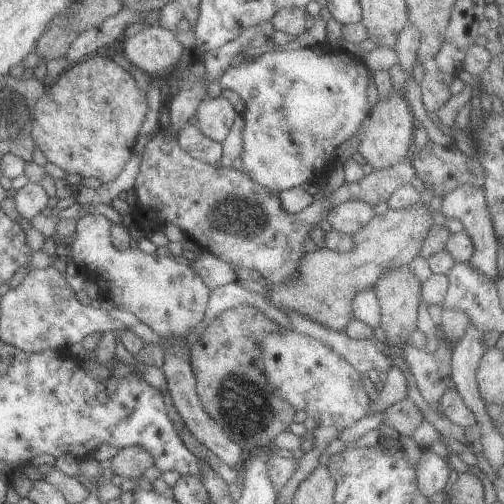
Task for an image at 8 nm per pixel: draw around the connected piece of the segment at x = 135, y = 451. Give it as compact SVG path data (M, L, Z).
M139 446L117 449L117 454L109 459L112 474L123 480L135 480L146 469L153 465L152 455Z

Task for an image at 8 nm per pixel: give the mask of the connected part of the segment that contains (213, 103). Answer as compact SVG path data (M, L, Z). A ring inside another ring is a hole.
M218 95L215 98L206 97L196 108L193 118L197 130L215 142L220 142L229 134L233 119L236 117L231 104Z

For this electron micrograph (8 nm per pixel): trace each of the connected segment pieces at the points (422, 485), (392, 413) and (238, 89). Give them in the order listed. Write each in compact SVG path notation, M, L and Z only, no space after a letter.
M420 448L414 469L416 470L416 488L421 496L434 499L437 494L442 494L441 490L451 470L445 458L431 453L426 448Z
M408 397L394 402L382 410L382 422L396 430L398 434L409 436L411 431L424 420L417 408Z
M313 42L311 46L307 46L297 50L284 50L271 47L271 49L264 54L261 54L254 59L245 59L240 57L236 59L235 63L231 64L228 69L222 71L221 76L218 78L220 88L228 88L233 90L241 102L243 102L243 126L240 132L241 150L239 156L240 171L244 172L251 181L256 182L259 186L266 188L272 193L278 194L282 190L290 189L293 187L301 187L303 182L316 182L321 178L327 170L332 168L335 162L334 150L338 144L351 138L353 134L356 134L361 129L361 121L368 116L370 111L369 104L367 103L367 97L365 90L371 82L371 71L361 62L357 62L355 58L343 54L343 52L333 52L327 44Z

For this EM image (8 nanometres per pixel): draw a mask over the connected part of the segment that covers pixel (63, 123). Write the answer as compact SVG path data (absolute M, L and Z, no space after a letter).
M107 51L99 52L72 64L55 83L46 86L42 97L32 106L28 133L34 146L45 155L46 162L55 164L66 174L79 174L81 178L91 176L105 183L121 172L132 155L132 146L147 108L145 94L135 85L134 79L111 60Z

